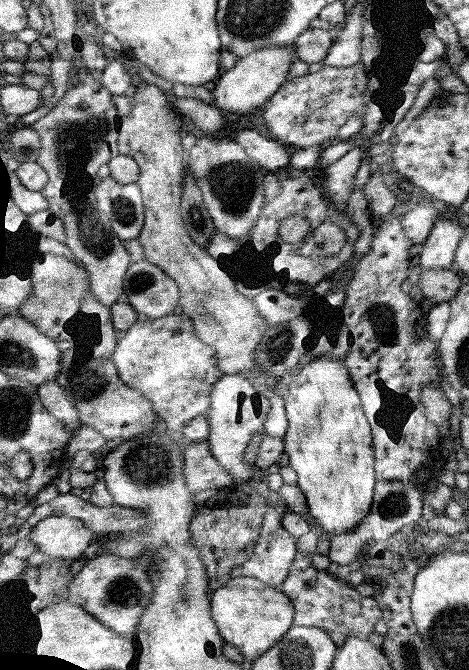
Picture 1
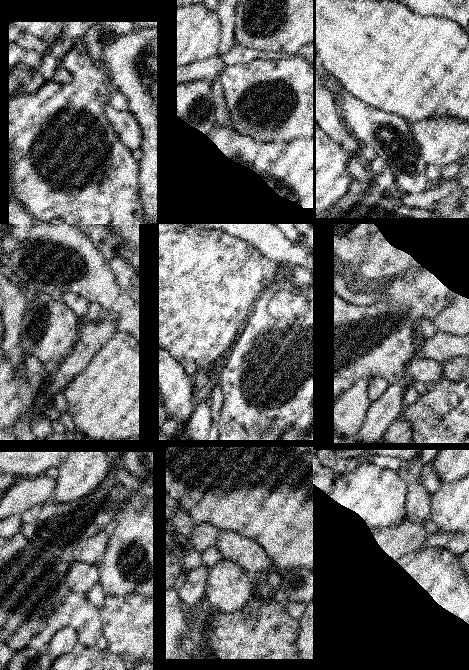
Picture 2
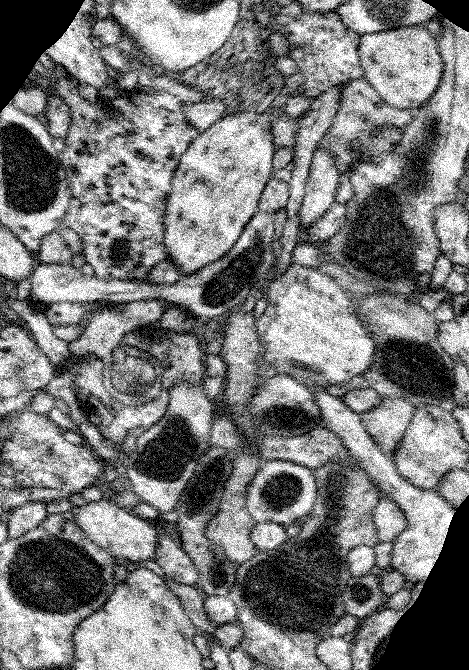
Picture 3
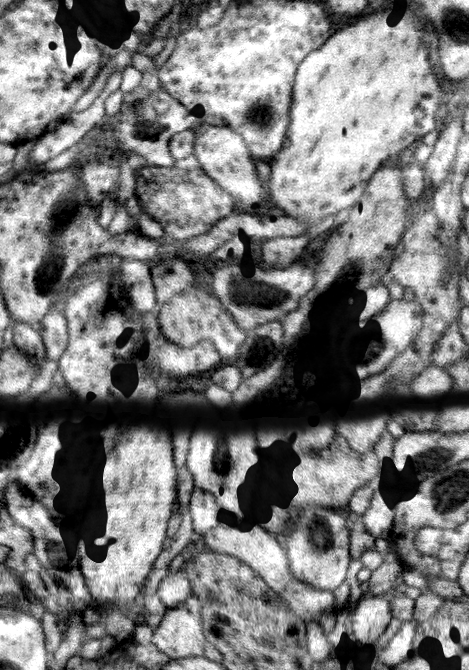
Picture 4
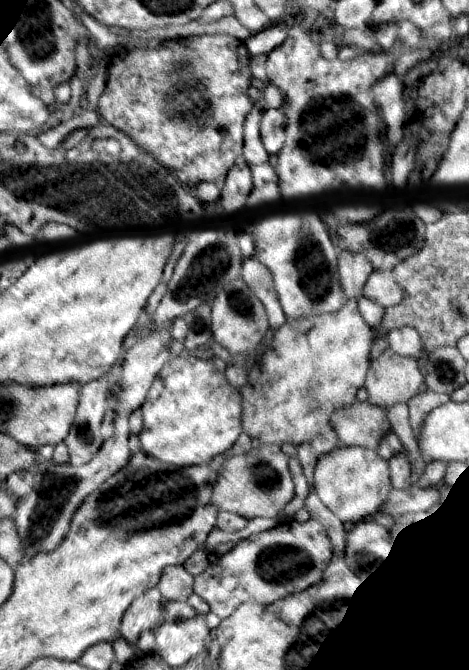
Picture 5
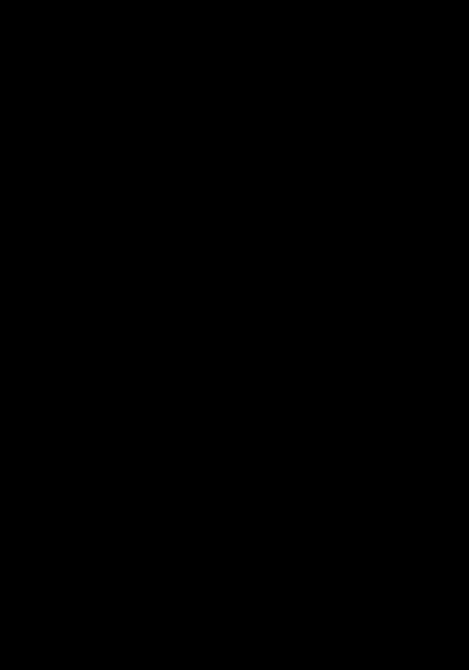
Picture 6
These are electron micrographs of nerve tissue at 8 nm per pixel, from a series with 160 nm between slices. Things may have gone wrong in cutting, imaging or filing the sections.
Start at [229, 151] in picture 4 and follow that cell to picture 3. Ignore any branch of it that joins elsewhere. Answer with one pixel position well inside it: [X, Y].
[120, 534]

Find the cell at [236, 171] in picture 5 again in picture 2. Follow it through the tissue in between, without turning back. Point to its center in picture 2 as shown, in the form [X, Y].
[171, 376]

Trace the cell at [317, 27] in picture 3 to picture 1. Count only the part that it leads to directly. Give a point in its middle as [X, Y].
[322, 601]

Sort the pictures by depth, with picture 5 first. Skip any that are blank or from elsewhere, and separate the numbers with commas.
5, 2, 3, 1, 4

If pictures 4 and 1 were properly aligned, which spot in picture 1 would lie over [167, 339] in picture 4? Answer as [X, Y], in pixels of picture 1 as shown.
[303, 239]

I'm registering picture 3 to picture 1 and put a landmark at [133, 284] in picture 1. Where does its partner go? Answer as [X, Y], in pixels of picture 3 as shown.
[315, 419]

